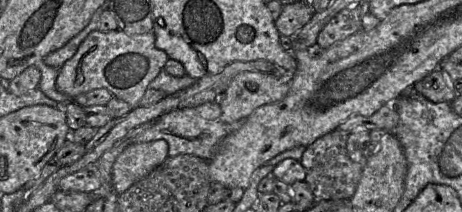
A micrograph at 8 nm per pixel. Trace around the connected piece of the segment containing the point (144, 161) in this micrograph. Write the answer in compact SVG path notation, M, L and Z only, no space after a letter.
M165 140L128 145L113 164L113 190L118 195L124 193L163 163L167 157L168 143Z

